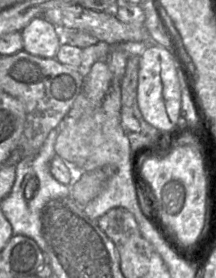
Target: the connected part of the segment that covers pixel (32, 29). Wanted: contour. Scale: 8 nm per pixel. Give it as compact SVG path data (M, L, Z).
M44 17L34 18L22 31L23 50L42 58L56 58L62 32Z

